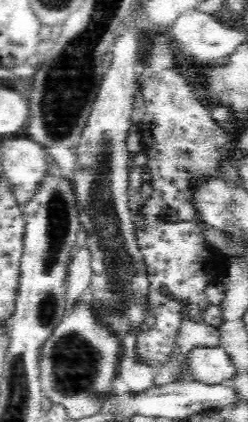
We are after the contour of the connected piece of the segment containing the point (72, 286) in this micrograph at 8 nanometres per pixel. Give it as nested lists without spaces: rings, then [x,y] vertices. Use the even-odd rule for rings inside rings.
[[[84,248],[76,250],[72,256],[72,262],[68,266],[68,280],[66,280],[66,298],[68,298],[68,310],[74,308],[76,302],[84,300],[88,296],[90,284],[92,284],[92,252]]]

